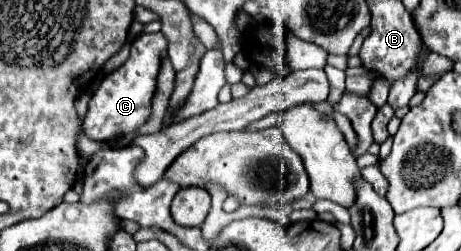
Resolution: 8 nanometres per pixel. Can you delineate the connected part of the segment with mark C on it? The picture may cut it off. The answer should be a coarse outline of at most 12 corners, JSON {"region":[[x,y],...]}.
{"region":[[141,34],[91,98],[85,134],[105,142],[149,120],[167,56]]}

